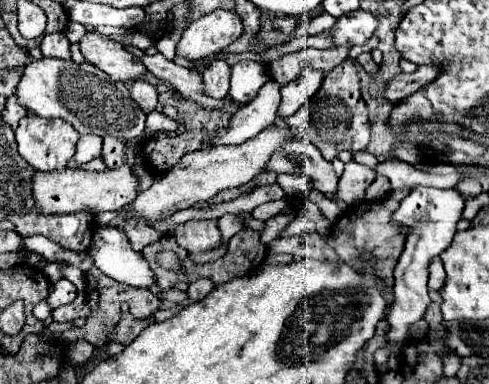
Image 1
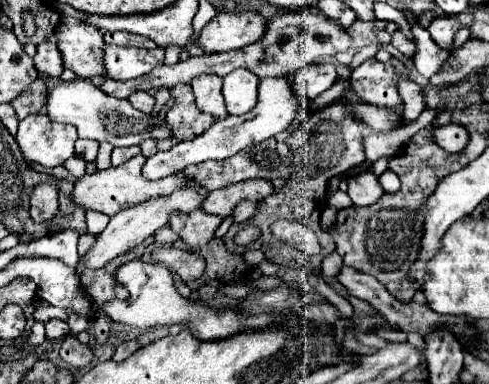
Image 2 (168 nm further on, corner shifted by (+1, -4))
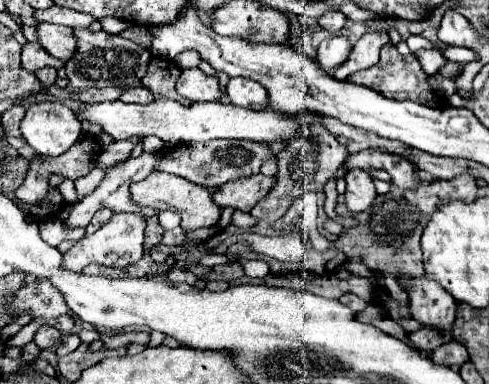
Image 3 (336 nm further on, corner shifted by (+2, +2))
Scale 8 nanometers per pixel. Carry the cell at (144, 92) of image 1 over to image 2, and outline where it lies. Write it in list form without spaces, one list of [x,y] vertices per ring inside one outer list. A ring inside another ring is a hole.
[[[135,91],[135,93],[129,97],[129,103],[131,103],[135,109],[143,111],[143,113],[151,113],[151,111],[153,111],[153,105],[155,105],[155,99],[153,99],[153,95],[149,95],[147,91]]]

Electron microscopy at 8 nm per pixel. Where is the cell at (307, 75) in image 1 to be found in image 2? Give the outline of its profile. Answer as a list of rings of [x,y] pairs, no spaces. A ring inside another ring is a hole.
[[[313,63],[295,75],[293,93],[301,101],[311,101],[323,91],[327,91],[335,83],[335,79],[337,79],[337,73],[331,63]]]

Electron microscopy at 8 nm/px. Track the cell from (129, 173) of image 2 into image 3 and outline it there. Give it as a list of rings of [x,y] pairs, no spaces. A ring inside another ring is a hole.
[[[152,171],[144,181],[132,183],[130,193],[136,205],[152,207],[156,211],[176,211],[182,215],[182,229],[200,229],[200,227],[214,227],[220,219],[220,207],[212,201],[212,193],[206,187],[190,183],[178,175],[168,175],[162,171]]]

